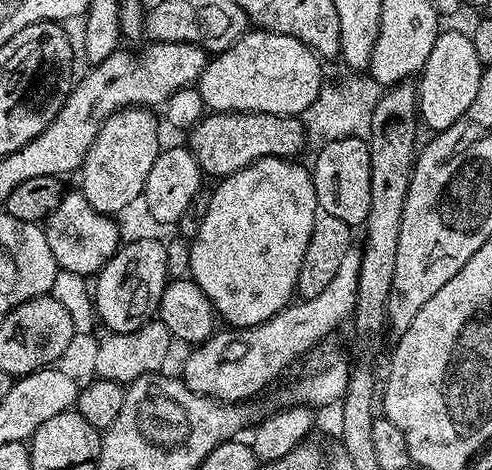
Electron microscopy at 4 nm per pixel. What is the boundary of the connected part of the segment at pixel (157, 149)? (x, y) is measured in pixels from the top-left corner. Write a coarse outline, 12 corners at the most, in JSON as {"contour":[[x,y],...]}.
{"contour":[[145,106],[105,119],[79,190],[116,217],[163,150]]}

